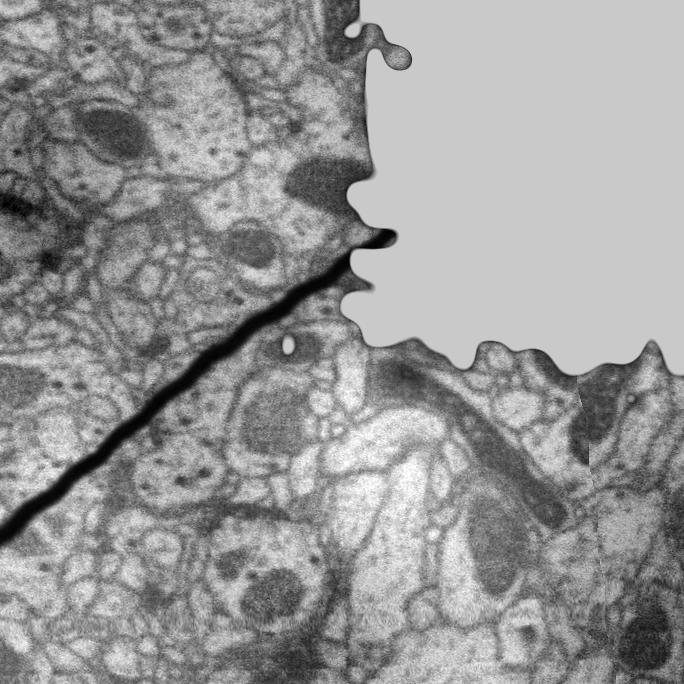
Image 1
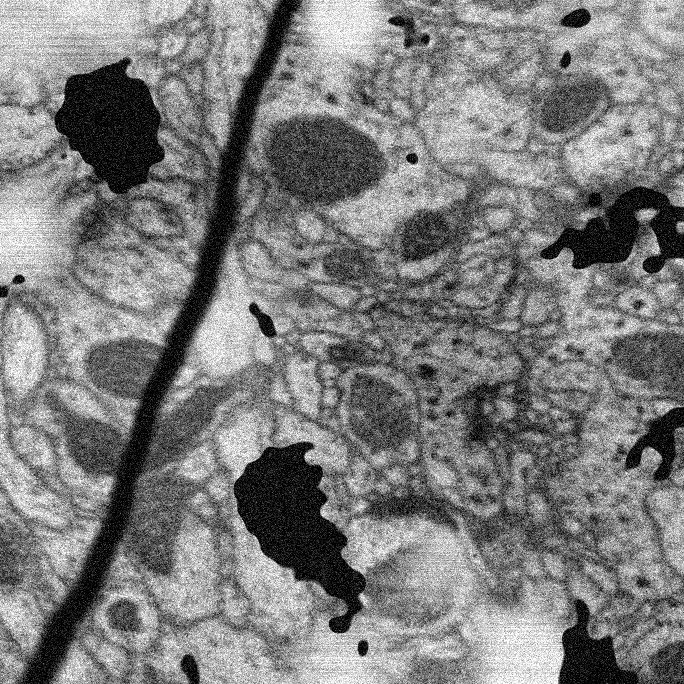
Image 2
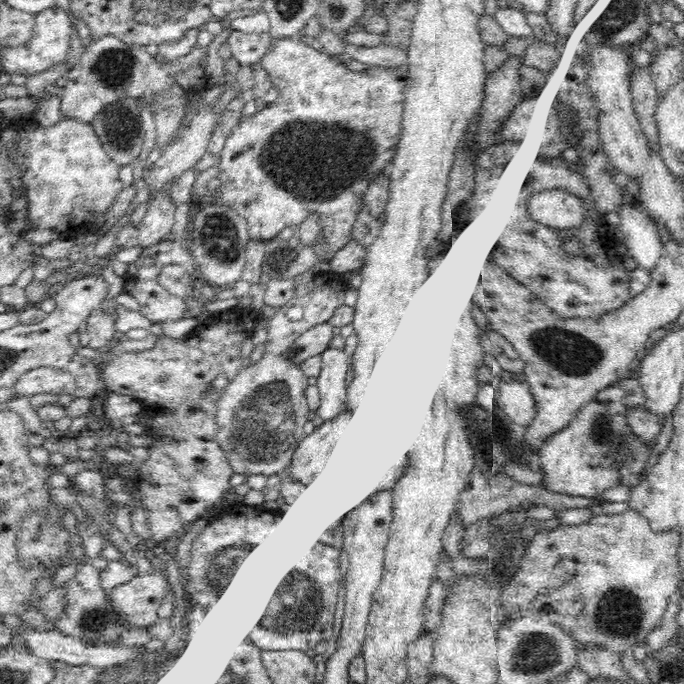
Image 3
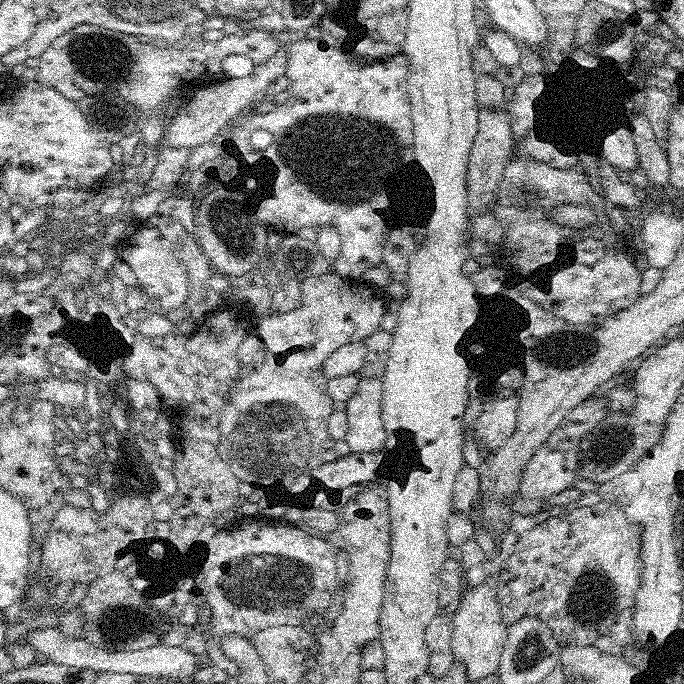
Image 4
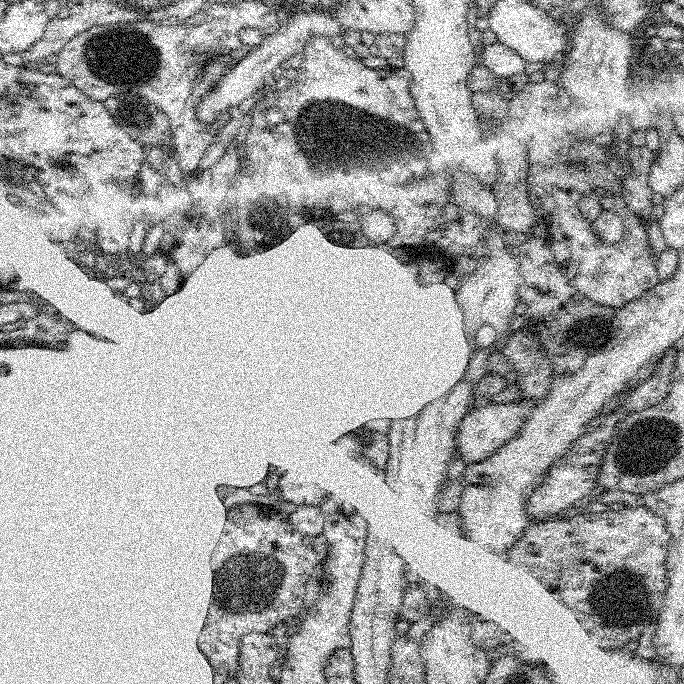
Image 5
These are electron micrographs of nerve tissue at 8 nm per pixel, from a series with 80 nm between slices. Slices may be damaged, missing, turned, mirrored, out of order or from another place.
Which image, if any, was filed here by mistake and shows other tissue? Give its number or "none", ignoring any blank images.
none

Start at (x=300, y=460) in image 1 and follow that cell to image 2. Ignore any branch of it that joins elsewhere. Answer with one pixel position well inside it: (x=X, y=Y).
(x=360, y=480)

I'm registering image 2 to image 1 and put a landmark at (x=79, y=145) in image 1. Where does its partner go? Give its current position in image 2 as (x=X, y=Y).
(x=614, y=113)

